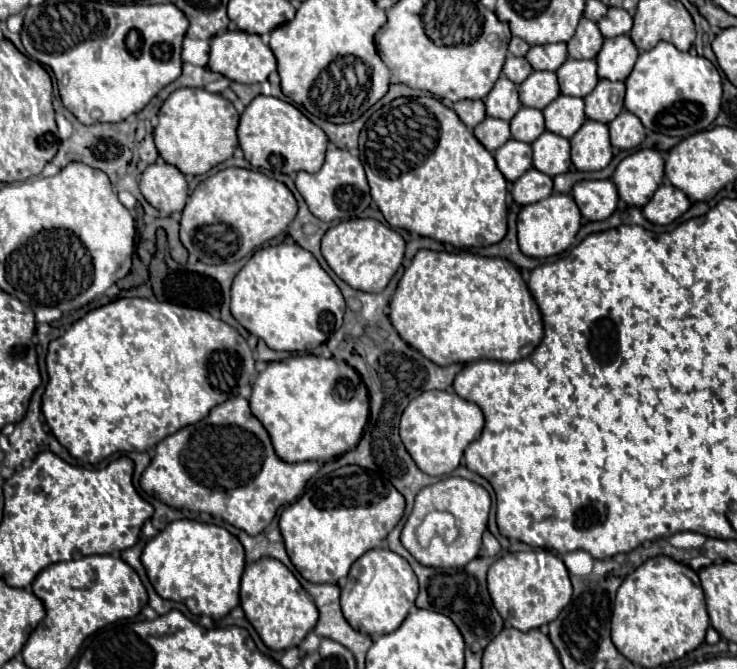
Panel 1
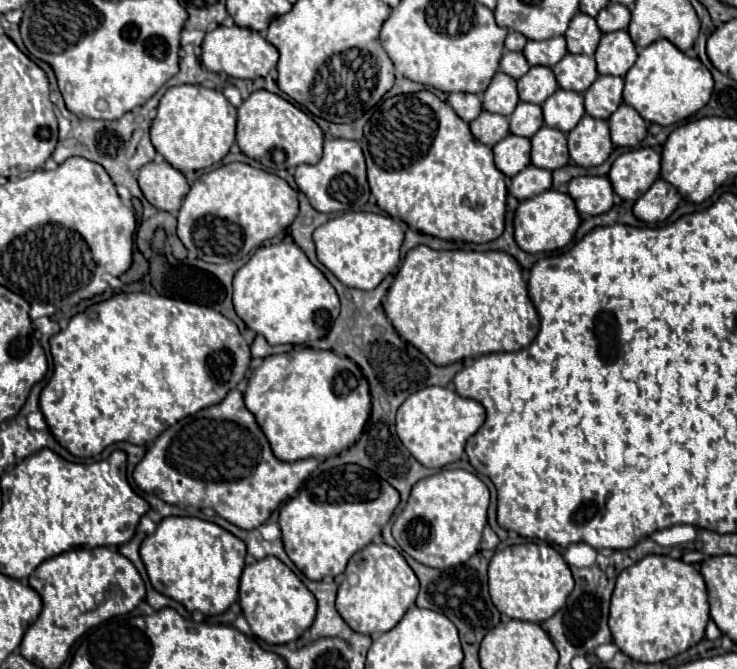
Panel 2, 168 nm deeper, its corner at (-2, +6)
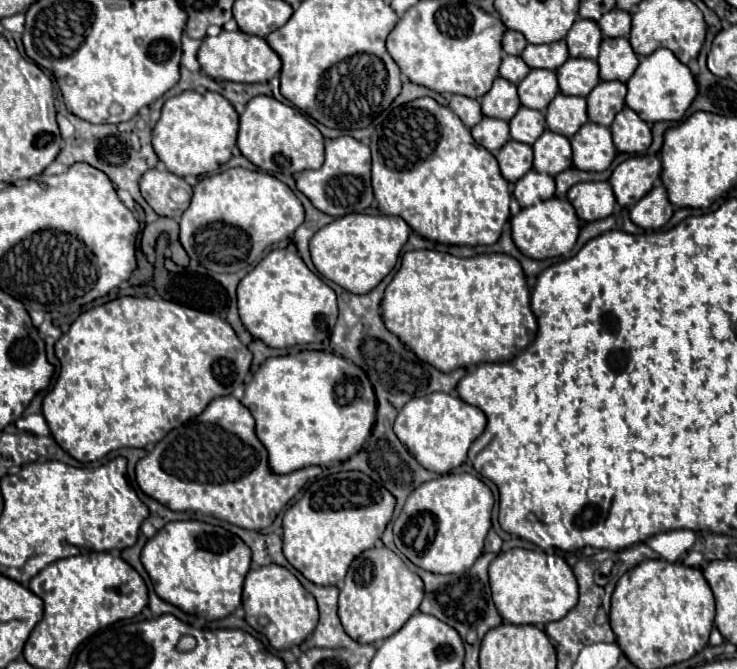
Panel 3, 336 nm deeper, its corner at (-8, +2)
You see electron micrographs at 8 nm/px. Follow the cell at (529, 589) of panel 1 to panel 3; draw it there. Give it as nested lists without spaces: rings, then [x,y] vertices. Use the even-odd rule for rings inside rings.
[[[510,549],[490,563],[492,599],[502,619],[516,625],[546,625],[562,619],[578,601],[578,583],[564,557],[542,550]]]

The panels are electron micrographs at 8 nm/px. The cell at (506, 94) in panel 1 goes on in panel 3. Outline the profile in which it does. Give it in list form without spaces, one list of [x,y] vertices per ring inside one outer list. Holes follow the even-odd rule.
[[[496,77],[492,89],[482,97],[480,105],[482,105],[482,115],[510,121],[520,109],[516,85],[502,77]]]

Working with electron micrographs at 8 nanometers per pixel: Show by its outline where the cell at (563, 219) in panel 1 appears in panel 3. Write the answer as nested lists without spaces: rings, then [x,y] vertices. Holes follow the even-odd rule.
[[[552,197],[548,201],[542,201],[538,205],[522,209],[516,217],[510,219],[512,225],[512,239],[516,247],[532,259],[550,259],[550,257],[560,257],[572,249],[578,237],[578,219],[572,209],[572,205],[566,199]]]

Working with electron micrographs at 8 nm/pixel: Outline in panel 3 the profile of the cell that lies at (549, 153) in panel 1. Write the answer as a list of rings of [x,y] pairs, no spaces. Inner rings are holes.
[[[544,131],[536,139],[532,149],[534,149],[534,169],[538,173],[548,173],[554,177],[572,167],[570,141],[560,133]]]

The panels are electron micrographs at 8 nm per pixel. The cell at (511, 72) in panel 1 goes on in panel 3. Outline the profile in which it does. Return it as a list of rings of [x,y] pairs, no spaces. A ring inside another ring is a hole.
[[[504,55],[502,63],[500,63],[500,77],[512,81],[512,83],[520,83],[526,75],[528,75],[530,67],[522,61],[522,57],[512,57],[512,55]]]

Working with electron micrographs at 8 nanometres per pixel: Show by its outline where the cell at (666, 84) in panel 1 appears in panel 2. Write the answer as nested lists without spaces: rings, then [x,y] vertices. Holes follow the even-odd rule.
[[[658,39],[640,51],[624,83],[624,103],[638,109],[642,119],[658,125],[674,125],[690,119],[710,101],[714,89],[708,67],[698,57],[688,57],[666,39]]]

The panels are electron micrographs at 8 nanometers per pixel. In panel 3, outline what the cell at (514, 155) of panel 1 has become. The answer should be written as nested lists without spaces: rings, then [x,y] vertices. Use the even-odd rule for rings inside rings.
[[[508,141],[496,155],[502,177],[506,181],[518,181],[524,173],[532,169],[532,147],[518,141]]]

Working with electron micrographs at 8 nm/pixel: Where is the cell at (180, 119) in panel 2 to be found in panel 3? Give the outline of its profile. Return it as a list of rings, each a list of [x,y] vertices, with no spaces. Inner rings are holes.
[[[184,91],[164,103],[162,115],[152,129],[152,147],[174,175],[206,175],[232,157],[236,135],[238,113],[220,93],[206,91],[200,95],[196,91]]]

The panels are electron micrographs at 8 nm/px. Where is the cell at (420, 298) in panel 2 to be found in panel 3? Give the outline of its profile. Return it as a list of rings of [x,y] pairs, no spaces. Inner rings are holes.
[[[428,249],[404,253],[400,269],[384,291],[382,319],[386,329],[396,333],[416,357],[444,373],[478,363],[510,361],[536,337],[536,317],[530,309],[530,291],[524,271],[514,257],[504,253],[476,255],[470,259]]]

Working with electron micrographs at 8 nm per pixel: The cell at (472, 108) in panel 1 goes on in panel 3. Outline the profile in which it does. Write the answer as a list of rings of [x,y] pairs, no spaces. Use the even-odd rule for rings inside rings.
[[[452,95],[448,107],[462,119],[462,123],[466,127],[474,127],[482,119],[480,103],[476,99],[470,99],[470,97],[464,97],[464,95]]]

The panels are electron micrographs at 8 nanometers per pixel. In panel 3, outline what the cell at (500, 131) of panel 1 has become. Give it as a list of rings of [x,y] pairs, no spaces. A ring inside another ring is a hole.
[[[482,117],[482,121],[474,125],[470,131],[472,131],[474,141],[486,147],[490,153],[496,153],[510,139],[510,127],[502,119]]]

